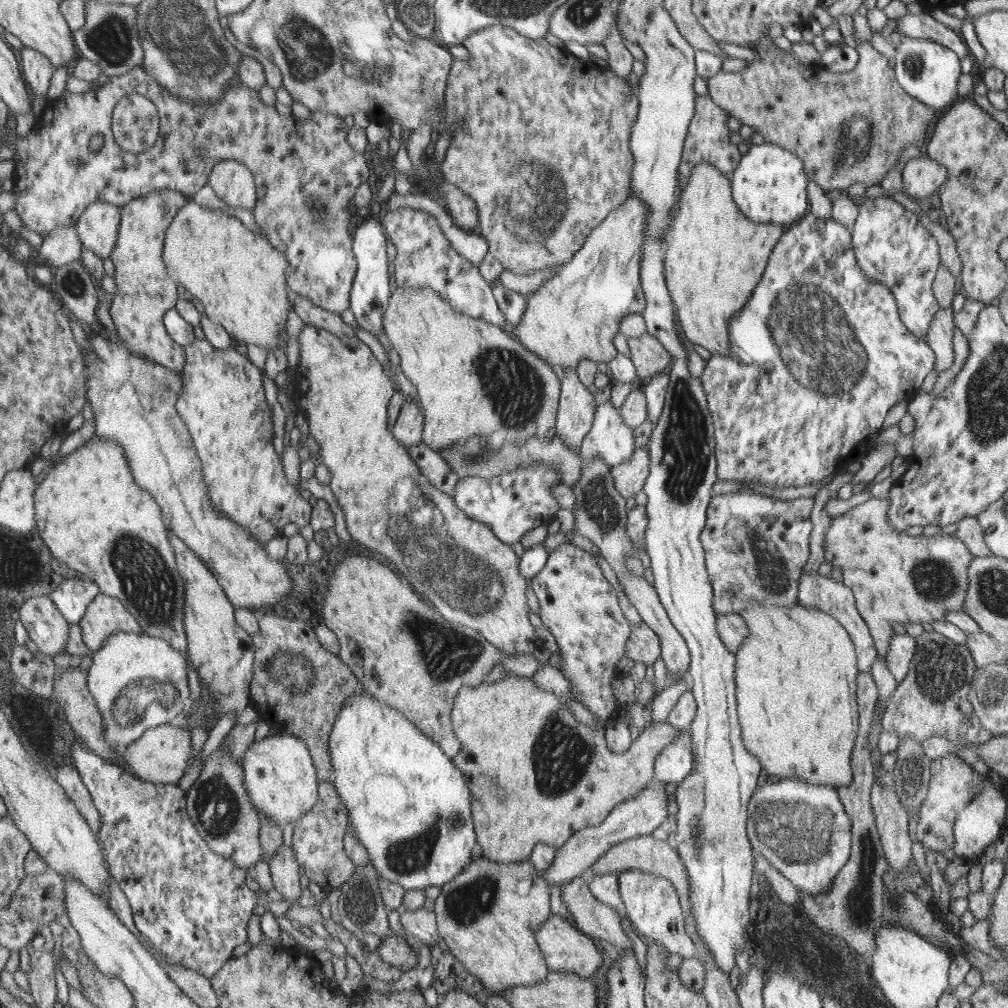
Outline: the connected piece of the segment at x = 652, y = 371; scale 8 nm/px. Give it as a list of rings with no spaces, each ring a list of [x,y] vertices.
[[[648,332],[639,337],[627,337],[627,343],[630,349],[629,357],[636,367],[641,383],[662,372],[673,360],[671,352]]]

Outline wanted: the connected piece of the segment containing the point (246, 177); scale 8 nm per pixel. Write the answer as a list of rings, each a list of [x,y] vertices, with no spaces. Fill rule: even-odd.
[[[224,159],[212,167],[209,185],[216,196],[228,206],[247,208],[252,211],[256,202],[257,186],[246,165],[234,159]]]

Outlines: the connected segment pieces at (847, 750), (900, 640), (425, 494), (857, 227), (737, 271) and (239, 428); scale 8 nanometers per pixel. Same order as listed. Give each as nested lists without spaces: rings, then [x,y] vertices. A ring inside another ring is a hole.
[[[756,604],[756,606],[752,606],[750,610],[738,611],[738,615],[742,615],[742,617],[744,617],[744,621],[746,621],[746,629],[748,629],[748,634],[746,634],[746,640],[744,640],[742,644],[740,644],[738,652],[735,653],[735,656],[738,658],[738,662],[735,663],[735,681],[738,685],[739,691],[739,720],[742,722],[742,736],[744,742],[746,742],[746,747],[748,748],[748,750],[754,752],[756,756],[759,757],[759,760],[763,762],[763,766],[767,775],[767,780],[774,781],[780,778],[796,778],[812,785],[826,785],[827,787],[835,788],[840,788],[840,786],[850,786],[850,784],[852,784],[853,778],[853,770],[851,763],[852,752],[854,750],[856,737],[859,736],[860,729],[859,706],[857,703],[857,678],[860,670],[857,668],[857,656],[848,631],[840,624],[840,622],[838,622],[838,620],[836,620],[836,618],[832,618],[830,614],[826,612],[820,612],[818,608],[814,609],[800,607],[799,604],[796,604],[796,607],[775,606],[772,604]]]
[[[899,630],[890,638],[888,654],[886,654],[887,666],[894,675],[898,684],[908,674],[910,662],[917,650],[917,639],[908,633]]]
[[[312,325],[304,326],[302,332],[299,334],[300,341],[300,356],[302,362],[299,364],[299,370],[311,382],[309,391],[304,394],[304,398],[298,400],[300,410],[304,410],[303,415],[309,426],[309,433],[314,436],[314,440],[320,445],[321,450],[316,457],[317,460],[330,471],[332,475],[332,482],[329,485],[332,488],[334,497],[338,502],[338,506],[344,512],[348,531],[351,536],[364,544],[372,552],[379,552],[380,556],[386,556],[392,564],[402,572],[406,579],[417,589],[418,592],[424,592],[426,598],[430,598],[436,608],[444,614],[444,618],[452,624],[461,624],[462,626],[474,629],[479,632],[486,640],[491,641],[496,648],[505,651],[510,655],[514,654],[534,654],[534,650],[538,648],[538,636],[528,620],[528,604],[526,604],[526,582],[524,576],[520,573],[521,558],[516,555],[510,544],[504,544],[494,535],[494,532],[483,523],[476,520],[471,520],[463,510],[459,510],[458,505],[455,503],[453,496],[444,493],[440,489],[436,489],[435,485],[424,475],[424,472],[419,470],[419,466],[411,458],[411,453],[408,448],[410,445],[405,445],[403,441],[397,438],[391,431],[390,426],[390,409],[388,408],[388,400],[394,392],[390,380],[386,378],[382,364],[376,360],[376,356],[370,352],[370,348],[366,346],[359,338],[351,338],[350,336],[339,337],[335,333],[330,333],[327,329],[316,328]]]
[[[890,196],[868,199],[860,207],[851,236],[860,270],[872,282],[880,282],[892,292],[904,326],[914,336],[924,337],[940,309],[932,292],[932,283],[941,263],[937,240],[926,230],[916,212],[907,210]]]
[[[701,163],[698,167],[695,167],[691,171],[691,178],[686,183],[686,186],[682,188],[680,192],[680,200],[677,201],[678,210],[672,220],[672,228],[667,232],[665,239],[667,240],[667,284],[670,289],[671,296],[674,298],[676,308],[679,310],[679,322],[680,326],[684,329],[684,336],[686,340],[689,340],[690,345],[699,344],[702,348],[706,348],[711,353],[722,354],[722,356],[730,356],[731,352],[731,340],[729,338],[729,325],[731,320],[735,318],[736,314],[742,312],[746,306],[748,299],[751,298],[752,292],[761,282],[763,278],[762,272],[767,268],[768,260],[771,260],[770,254],[774,251],[776,242],[779,242],[780,234],[784,232],[785,228],[782,224],[762,223],[748,219],[744,216],[743,211],[739,208],[736,202],[732,202],[730,198],[730,182],[728,182],[728,176],[720,172],[715,165],[708,163]]]
[[[195,338],[194,343],[184,346],[183,349],[186,353],[186,366],[184,366],[182,370],[183,387],[180,398],[176,404],[178,404],[177,409],[179,415],[186,422],[187,428],[190,430],[191,439],[195,443],[196,453],[199,453],[200,461],[203,462],[203,475],[206,477],[207,490],[212,504],[215,505],[219,512],[226,514],[230,520],[235,521],[236,524],[243,528],[248,528],[252,537],[256,537],[256,541],[263,546],[270,539],[274,538],[276,532],[282,530],[286,524],[294,523],[299,530],[305,528],[308,522],[310,522],[310,503],[308,501],[308,504],[304,504],[301,492],[298,492],[292,484],[288,484],[288,480],[286,480],[286,476],[284,476],[284,470],[282,470],[282,464],[280,464],[280,458],[278,458],[278,454],[272,450],[272,438],[274,438],[274,436],[272,436],[272,430],[270,430],[270,426],[272,426],[272,408],[270,408],[270,404],[268,404],[266,400],[264,400],[264,406],[262,406],[264,394],[262,394],[262,374],[260,374],[260,370],[258,370],[254,364],[250,364],[250,358],[248,356],[242,355],[236,351],[233,346],[220,350],[206,338]]]

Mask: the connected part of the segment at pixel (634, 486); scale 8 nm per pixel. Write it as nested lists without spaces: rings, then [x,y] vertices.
[[[646,447],[636,449],[627,462],[611,467],[615,488],[624,498],[634,498],[647,483],[650,472],[651,456]]]

